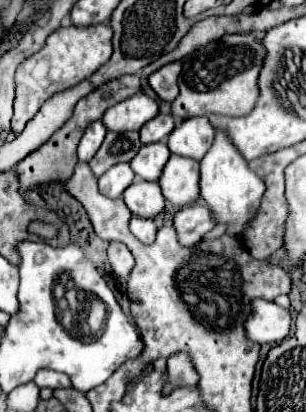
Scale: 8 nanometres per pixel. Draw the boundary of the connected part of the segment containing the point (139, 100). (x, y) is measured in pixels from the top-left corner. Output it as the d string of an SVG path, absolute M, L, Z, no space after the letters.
M138 92L132 98L112 106L104 114L102 122L112 132L128 132L128 130L140 130L156 114L158 114L158 104L146 94Z

